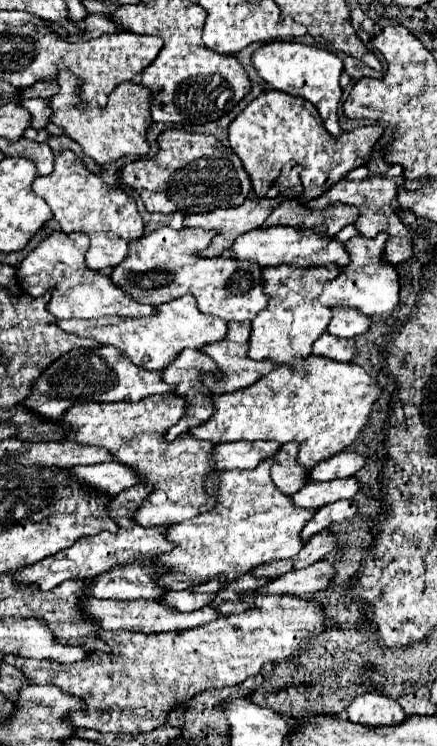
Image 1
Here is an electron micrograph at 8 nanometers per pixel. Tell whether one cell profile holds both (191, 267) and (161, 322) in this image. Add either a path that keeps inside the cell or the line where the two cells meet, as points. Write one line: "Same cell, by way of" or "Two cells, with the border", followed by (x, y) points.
Two cells, with the border (157, 306), (190, 294), (196, 298), (199, 310), (202, 313), (220, 317), (220, 319), (225, 319), (228, 322)

